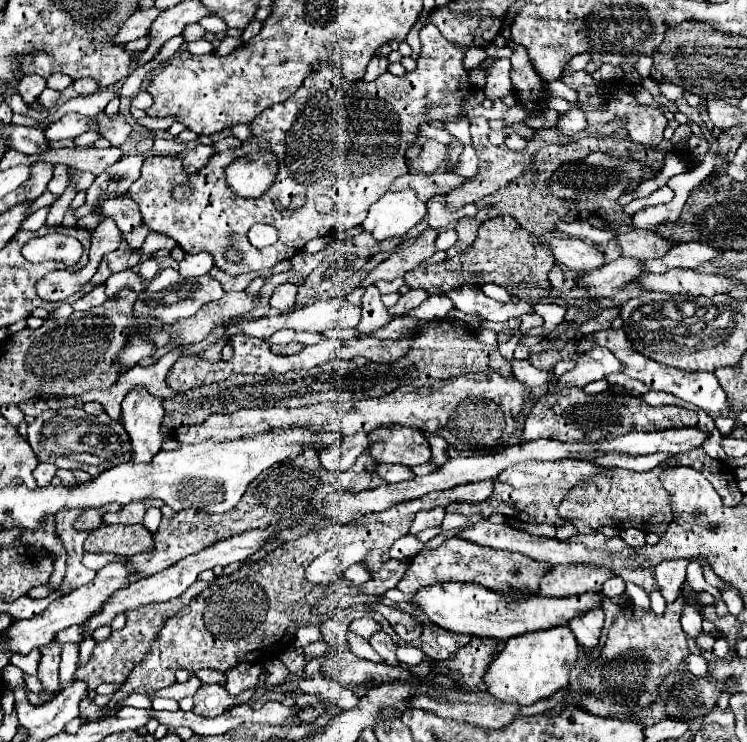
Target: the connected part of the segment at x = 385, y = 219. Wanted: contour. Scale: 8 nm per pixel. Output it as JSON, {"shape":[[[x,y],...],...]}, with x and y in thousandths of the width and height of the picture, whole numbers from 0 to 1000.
{"shape":[[[553,255],[518,257],[507,271],[494,279],[486,309],[494,311],[505,325],[539,319],[569,292],[569,287],[572,276],[561,271]]]}

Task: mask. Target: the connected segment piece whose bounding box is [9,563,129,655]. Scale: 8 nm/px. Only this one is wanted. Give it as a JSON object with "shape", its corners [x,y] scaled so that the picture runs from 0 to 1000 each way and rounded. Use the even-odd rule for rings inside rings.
{"shape":[[[146,759],[146,761],[141,761],[135,770],[130,770],[127,780],[124,780],[119,788],[111,788],[111,791],[95,796],[92,802],[71,810],[60,823],[55,823],[52,829],[47,829],[47,832],[41,832],[41,834],[20,837],[20,840],[15,842],[15,848],[12,848],[12,858],[15,858],[12,875],[15,875],[17,880],[31,880],[31,883],[39,880],[41,875],[55,875],[60,867],[68,864],[68,856],[74,856],[74,853],[95,845],[95,842],[106,842],[106,840],[111,840],[122,826],[133,823],[135,815],[141,813],[141,807],[146,807],[146,802],[149,802],[151,796],[173,788],[173,786],[167,786],[167,780],[170,780],[170,775],[167,775],[167,764],[165,764],[162,759]]]}

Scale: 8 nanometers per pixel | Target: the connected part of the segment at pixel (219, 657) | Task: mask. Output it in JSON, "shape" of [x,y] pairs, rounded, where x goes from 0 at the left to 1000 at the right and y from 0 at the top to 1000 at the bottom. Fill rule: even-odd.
{"shape":[[[663,646],[617,651],[596,662],[580,662],[561,673],[539,675],[513,691],[499,691],[475,706],[446,706],[424,718],[408,721],[392,732],[384,732],[382,737],[373,737],[371,743],[365,743],[365,748],[357,748],[355,756],[328,761],[309,775],[296,775],[288,786],[269,796],[264,807],[245,818],[234,832],[226,832],[221,837],[221,845],[202,867],[202,875],[197,877],[191,891],[183,894],[183,899],[175,904],[167,920],[151,934],[151,942],[141,956],[146,961],[154,961],[159,956],[154,947],[159,947],[165,939],[173,939],[175,934],[191,934],[199,942],[205,942],[213,929],[234,920],[237,902],[250,902],[261,907],[266,902],[282,899],[304,904],[325,891],[341,894],[376,883],[376,877],[382,877],[390,869],[387,864],[395,858],[395,850],[400,845],[432,837],[432,832],[427,834],[427,829],[419,829],[419,818],[427,813],[432,799],[424,791],[411,791],[406,775],[408,764],[422,751],[427,751],[435,743],[471,732],[473,726],[498,726],[499,740],[483,761],[505,772],[510,761],[523,753],[521,737],[526,735],[526,729],[548,718],[550,702],[558,689],[572,689],[585,681],[598,683],[609,675],[639,681],[655,673],[660,651]]]}

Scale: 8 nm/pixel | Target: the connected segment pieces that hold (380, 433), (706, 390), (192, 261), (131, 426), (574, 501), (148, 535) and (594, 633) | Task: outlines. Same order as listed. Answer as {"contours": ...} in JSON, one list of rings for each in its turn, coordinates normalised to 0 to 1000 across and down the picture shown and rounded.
{"contours":[[[[515,573],[494,586],[494,608],[510,624],[537,624],[561,627],[572,624],[577,616],[574,597],[566,584],[553,575]]],[[[815,443],[815,446],[802,446],[799,451],[788,451],[786,462],[791,465],[810,465],[813,470],[818,470],[826,484],[831,484],[834,489],[834,503],[845,511],[853,511],[853,513],[861,513],[869,524],[877,524],[877,527],[893,527],[893,530],[901,530],[904,535],[914,538],[917,543],[922,546],[930,546],[936,551],[944,551],[949,557],[965,557],[965,554],[979,554],[976,543],[973,543],[973,535],[971,535],[971,527],[965,524],[960,508],[954,503],[917,503],[917,500],[909,500],[909,497],[898,497],[893,492],[882,492],[880,487],[871,487],[866,481],[861,481],[858,476],[853,476],[842,457],[837,454],[834,443],[823,446],[823,443]]],[[[277,338],[261,341],[261,344],[248,344],[245,352],[240,352],[240,368],[245,373],[269,373],[277,371],[282,363],[288,360],[285,354],[285,344]]],[[[178,522],[162,543],[162,565],[178,597],[178,621],[197,624],[216,605],[218,597],[218,535],[197,527],[197,522]]],[[[877,631],[866,636],[813,635],[799,646],[799,651],[775,651],[767,656],[746,683],[746,691],[762,699],[775,718],[797,718],[799,713],[815,708],[823,713],[858,713],[861,718],[880,718],[888,721],[901,702],[901,691],[896,683],[896,667],[890,667],[882,639],[886,631]]],[[[191,705],[135,708],[114,726],[116,745],[154,745],[165,751],[205,743],[205,735],[205,716],[199,716]]],[[[805,818],[791,821],[762,837],[762,848],[770,853],[772,864],[778,867],[778,872],[783,872],[783,877],[791,877],[794,872],[799,872],[805,845],[807,845],[807,821]]]]}

